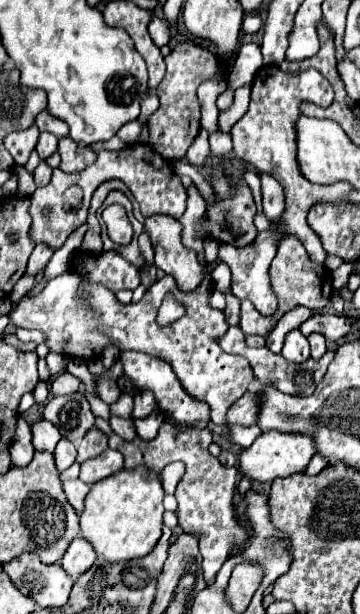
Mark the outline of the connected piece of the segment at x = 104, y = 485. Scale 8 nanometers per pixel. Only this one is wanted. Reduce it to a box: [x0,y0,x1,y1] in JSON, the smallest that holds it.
[79,465,163,563]

